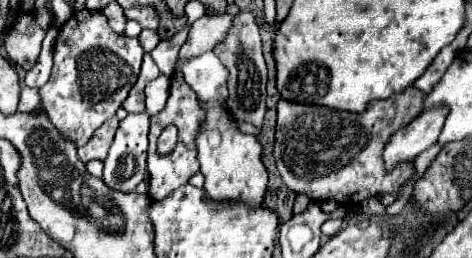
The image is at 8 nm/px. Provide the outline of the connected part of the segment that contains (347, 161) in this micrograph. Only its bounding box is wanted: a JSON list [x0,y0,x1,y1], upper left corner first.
[274,87,426,207]

